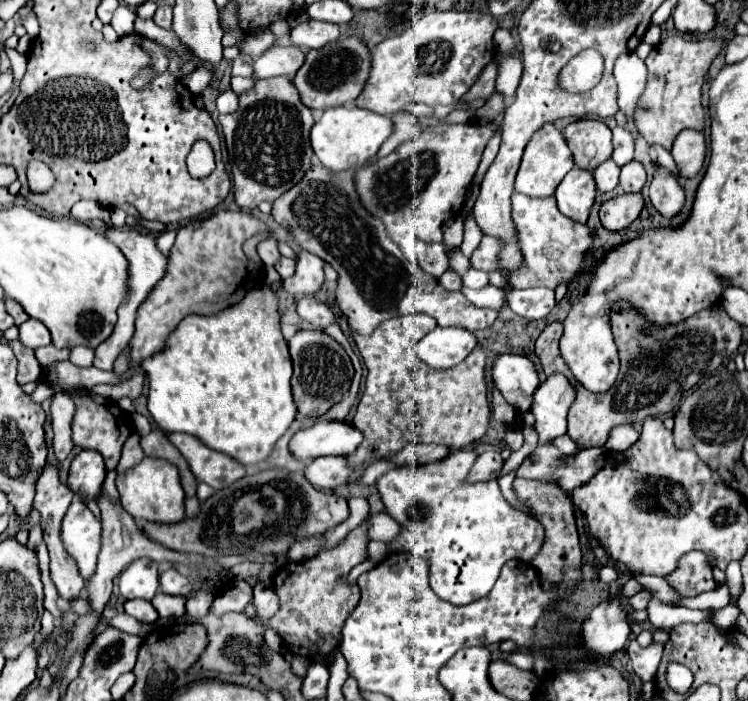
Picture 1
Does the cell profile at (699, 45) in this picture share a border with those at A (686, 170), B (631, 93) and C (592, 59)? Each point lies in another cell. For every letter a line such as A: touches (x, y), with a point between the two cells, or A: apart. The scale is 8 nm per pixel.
A: touches (681, 131)
B: touches (643, 91)
C: apart

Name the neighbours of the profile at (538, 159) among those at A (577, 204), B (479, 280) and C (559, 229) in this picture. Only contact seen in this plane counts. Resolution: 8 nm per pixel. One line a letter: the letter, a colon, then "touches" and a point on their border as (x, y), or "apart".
A: touches (561, 180)
B: apart
C: touches (533, 197)

